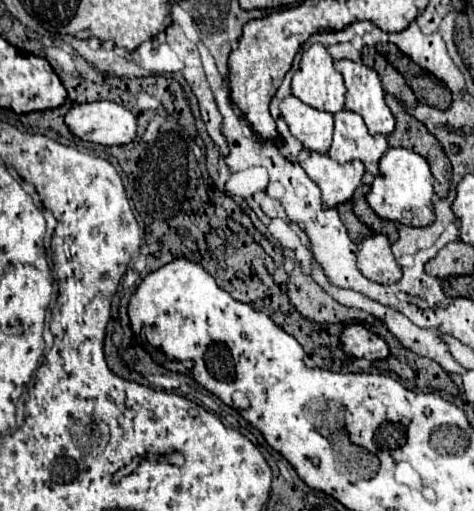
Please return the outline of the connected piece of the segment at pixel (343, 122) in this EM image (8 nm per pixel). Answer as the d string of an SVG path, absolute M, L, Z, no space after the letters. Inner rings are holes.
M347 109L335 113L333 145L327 153L331 159L341 165L357 159L365 165L367 173L379 175L379 159L387 149L387 139L383 135L369 135L359 113Z

